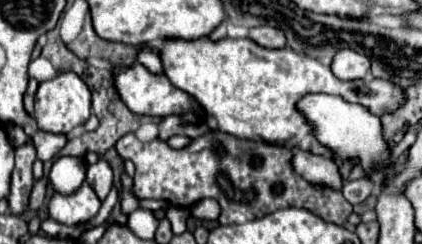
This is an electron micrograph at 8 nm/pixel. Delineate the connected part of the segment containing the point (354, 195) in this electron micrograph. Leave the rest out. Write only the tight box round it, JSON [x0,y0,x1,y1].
[341,179,373,205]

